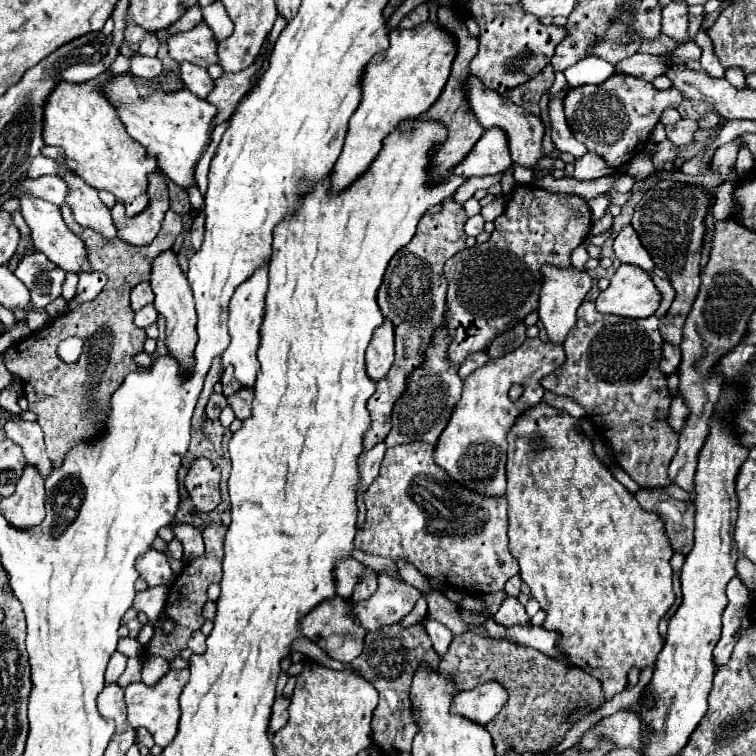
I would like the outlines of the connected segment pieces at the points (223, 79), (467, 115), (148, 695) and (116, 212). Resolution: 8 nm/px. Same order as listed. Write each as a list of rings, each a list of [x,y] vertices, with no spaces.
[[[260,54],[260,58],[250,68],[244,68],[236,74],[224,72],[218,80],[214,80],[212,92],[206,96],[206,100],[218,108],[218,114],[212,120],[212,128],[222,122],[228,122],[228,118],[236,110],[240,98],[250,90],[250,80],[262,68],[262,60],[264,60],[264,56]]]
[[[440,6],[438,8],[438,20],[440,20],[440,24],[448,26],[450,32],[454,32],[454,36],[458,40],[458,54],[456,54],[456,60],[452,64],[452,74],[450,74],[450,78],[448,78],[440,98],[430,106],[430,110],[426,110],[420,116],[420,120],[440,120],[450,130],[448,132],[448,142],[444,142],[444,146],[438,146],[438,150],[434,152],[434,156],[432,156],[432,170],[430,170],[434,178],[444,178],[444,176],[452,174],[452,166],[456,166],[458,162],[462,162],[466,158],[468,150],[474,148],[478,138],[484,134],[484,128],[478,124],[478,120],[470,112],[470,104],[468,104],[468,96],[466,96],[466,88],[464,88],[464,84],[470,78],[470,62],[478,54],[478,38],[468,34],[468,28],[466,28],[466,24],[462,20],[454,20],[452,8]]]
[[[188,668],[186,670],[170,670],[156,686],[146,686],[142,682],[126,686],[126,706],[128,706],[128,722],[130,722],[130,726],[134,726],[134,728],[146,728],[154,736],[154,742],[158,746],[166,748],[176,738],[176,734],[178,734],[178,720],[180,720],[180,704],[178,704],[178,698],[180,698],[182,688],[186,686],[188,678],[190,678],[190,670]]]
[[[158,172],[150,176],[148,196],[150,196],[148,208],[134,218],[128,218],[124,214],[124,206],[120,202],[112,208],[112,220],[118,230],[118,238],[132,246],[148,246],[156,238],[164,214],[168,210],[168,190],[164,178]]]

